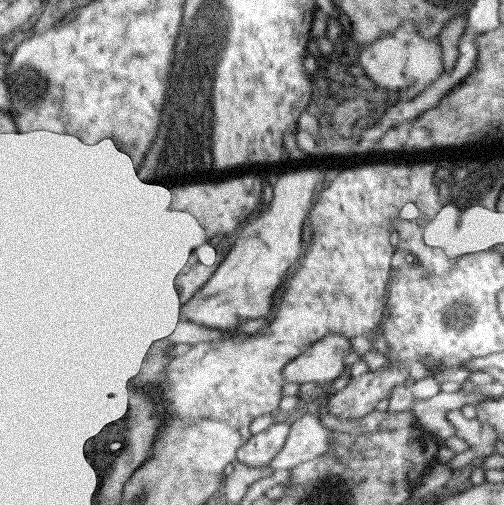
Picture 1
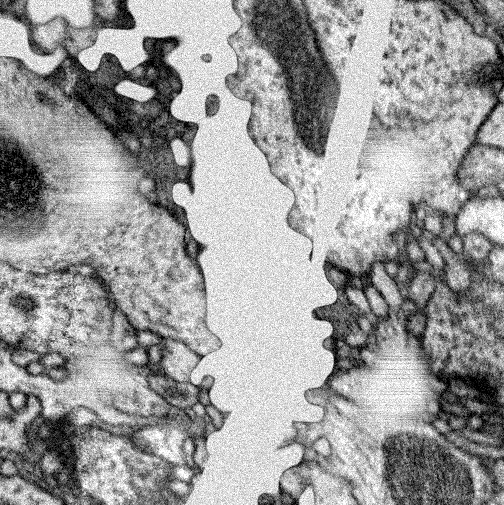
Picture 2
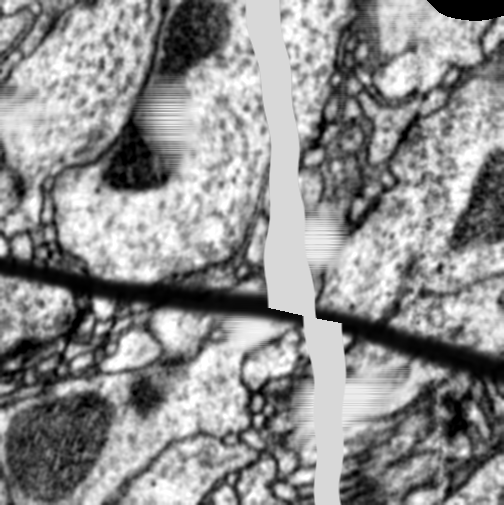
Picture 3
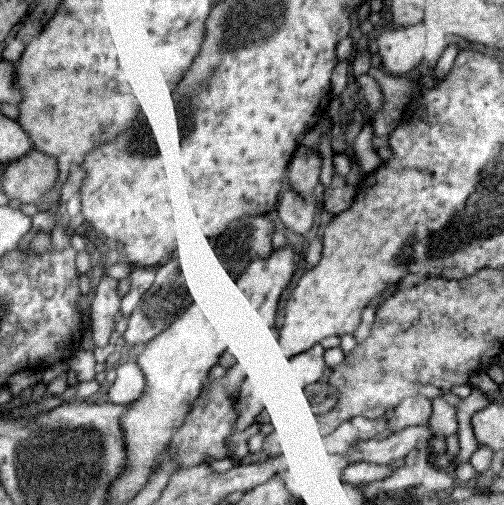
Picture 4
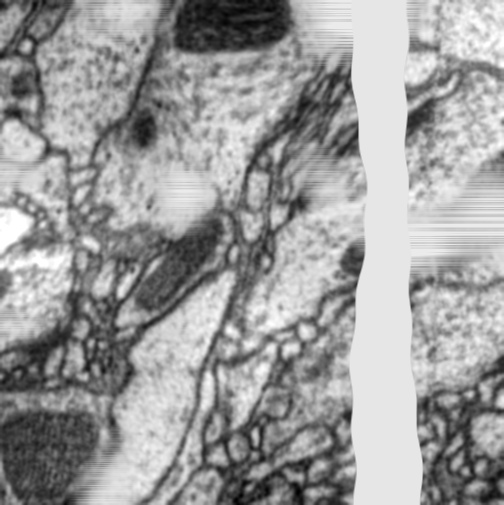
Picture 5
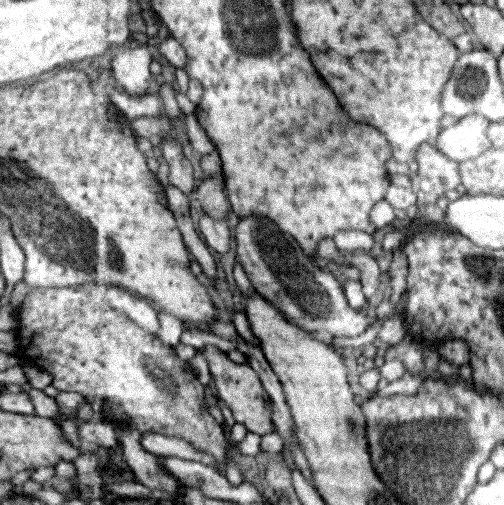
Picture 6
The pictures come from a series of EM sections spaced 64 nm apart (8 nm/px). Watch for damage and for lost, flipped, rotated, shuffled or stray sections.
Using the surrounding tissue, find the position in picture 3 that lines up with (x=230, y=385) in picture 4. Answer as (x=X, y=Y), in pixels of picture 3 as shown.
(x=232, y=354)

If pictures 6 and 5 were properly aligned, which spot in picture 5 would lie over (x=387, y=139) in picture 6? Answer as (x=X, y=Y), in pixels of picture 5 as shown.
(x=100, y=140)

